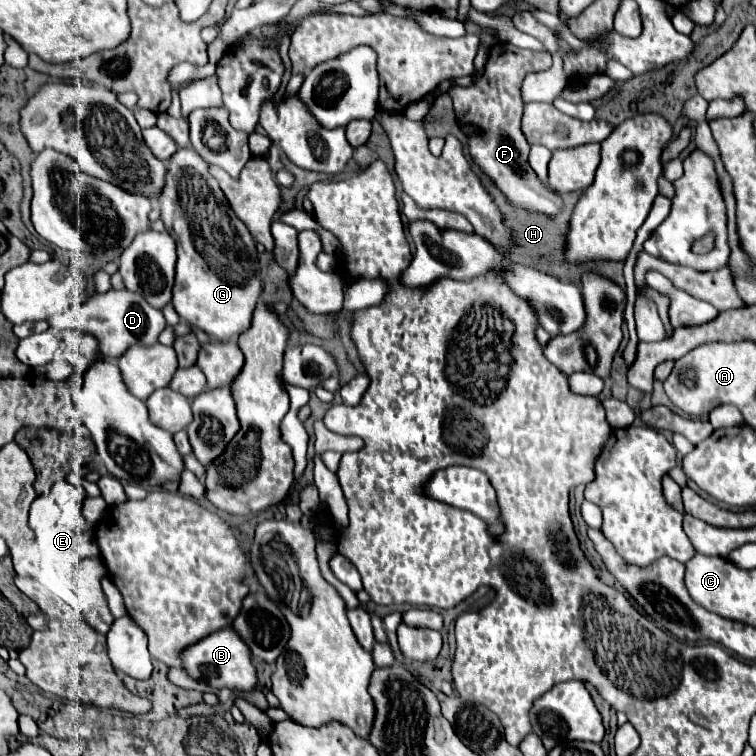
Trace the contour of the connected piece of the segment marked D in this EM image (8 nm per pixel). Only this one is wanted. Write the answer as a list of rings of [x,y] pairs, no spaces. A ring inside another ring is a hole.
[[[125,288],[89,296],[83,302],[79,318],[77,318],[77,328],[85,334],[95,336],[101,346],[101,354],[111,358],[119,358],[131,344],[143,344],[143,346],[155,344],[157,336],[161,334],[165,326],[167,322],[161,310],[149,306],[149,302],[141,298],[141,294],[133,294],[131,290],[125,290]],[[111,332],[113,332],[113,342],[111,342]]]

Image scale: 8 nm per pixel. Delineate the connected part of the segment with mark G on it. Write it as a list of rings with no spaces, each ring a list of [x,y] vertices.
[[[177,150],[173,158],[167,162],[165,186],[157,196],[161,208],[161,220],[165,230],[177,242],[177,274],[173,286],[173,306],[181,320],[191,326],[197,326],[207,332],[211,340],[227,342],[235,340],[241,332],[245,332],[251,324],[251,314],[255,310],[257,298],[261,294],[261,274],[259,274],[259,258],[255,240],[251,238],[245,224],[233,214],[223,196],[217,180],[207,172],[207,162],[197,158],[195,150]]]

